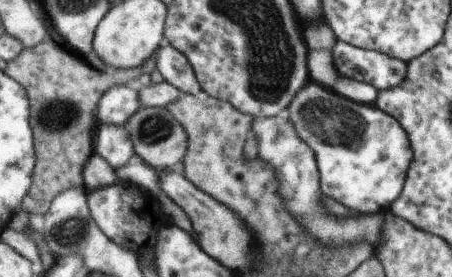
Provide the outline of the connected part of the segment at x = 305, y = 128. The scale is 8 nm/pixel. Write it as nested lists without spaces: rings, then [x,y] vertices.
[[[308,81],[296,92],[284,109],[284,115],[296,119],[300,135],[316,147],[315,159],[320,159],[319,187],[324,187],[324,195],[335,202],[344,204],[360,214],[379,214],[388,211],[391,203],[398,197],[412,159],[412,150],[406,133],[400,124],[387,112],[380,111],[371,104],[359,104],[343,96],[328,93],[320,85]]]

